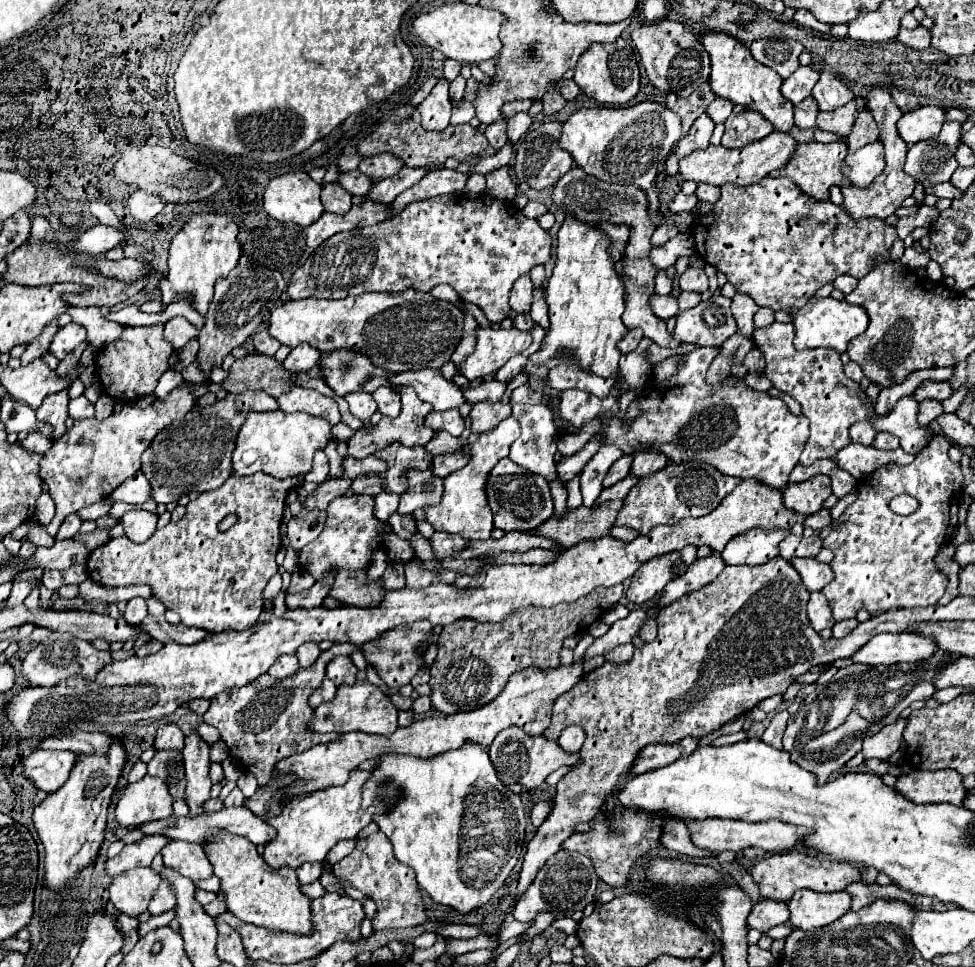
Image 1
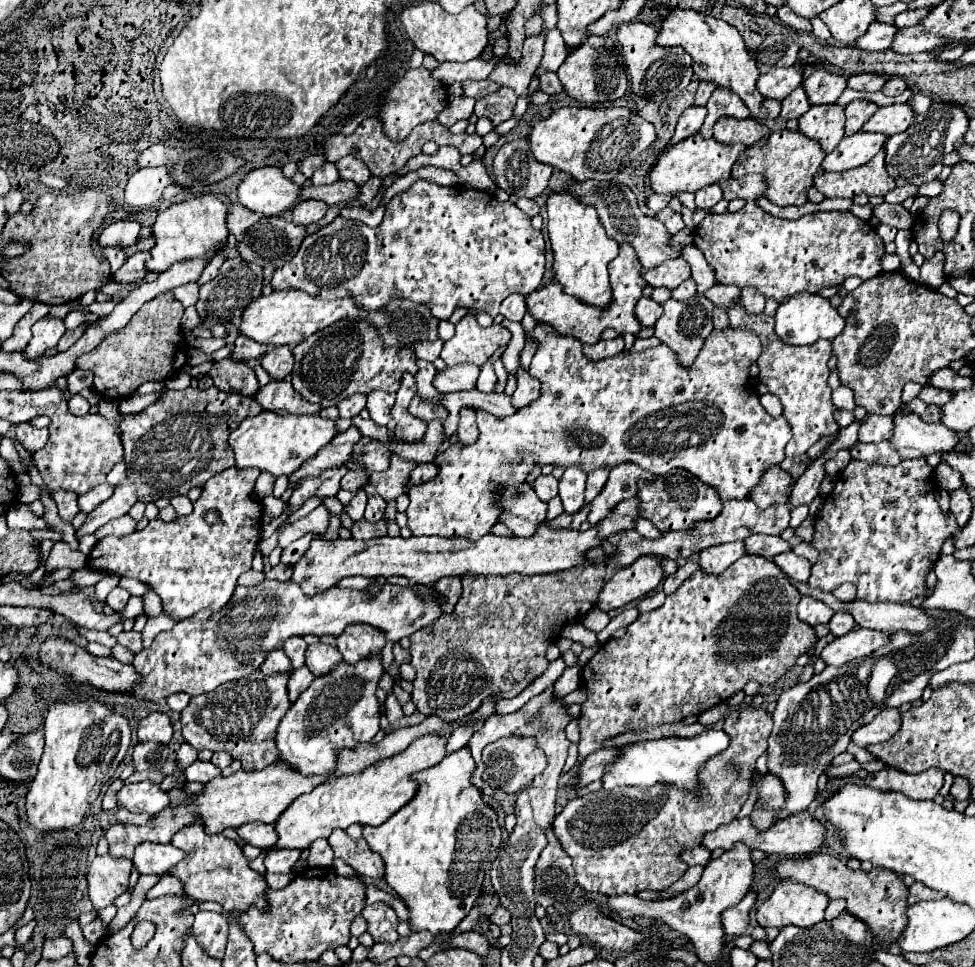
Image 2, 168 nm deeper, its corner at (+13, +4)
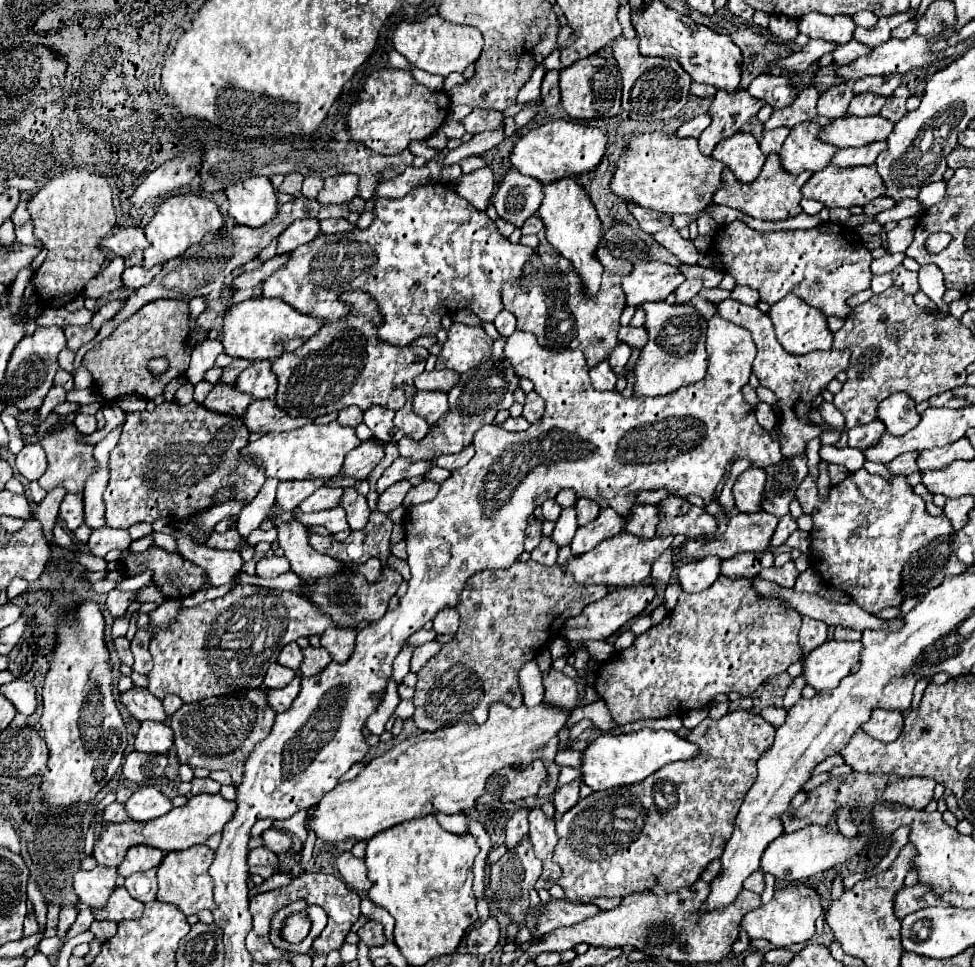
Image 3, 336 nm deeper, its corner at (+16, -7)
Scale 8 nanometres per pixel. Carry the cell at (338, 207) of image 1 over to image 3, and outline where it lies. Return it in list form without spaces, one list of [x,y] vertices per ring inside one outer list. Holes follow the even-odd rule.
[[[302,219],[302,221],[294,221],[284,235],[278,237],[278,255],[286,253],[286,251],[294,251],[298,245],[312,241],[318,235],[320,227],[316,219]]]

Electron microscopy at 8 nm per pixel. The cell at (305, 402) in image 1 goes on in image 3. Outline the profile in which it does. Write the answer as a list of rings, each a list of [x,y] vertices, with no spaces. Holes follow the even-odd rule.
[[[272,399],[252,401],[242,419],[248,431],[256,431],[262,435],[272,431],[292,431],[310,423],[308,417],[290,417],[284,409],[276,407],[276,401]]]

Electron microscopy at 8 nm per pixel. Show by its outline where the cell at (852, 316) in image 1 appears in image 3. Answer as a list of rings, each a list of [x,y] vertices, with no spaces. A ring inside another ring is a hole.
[[[788,295],[788,297],[780,299],[778,303],[774,303],[770,307],[768,317],[774,323],[776,339],[780,341],[780,345],[788,353],[804,355],[804,353],[810,353],[814,349],[830,349],[832,347],[832,331],[828,329],[826,315],[820,309],[816,309],[816,307],[808,307],[808,303],[804,303],[796,295]]]

